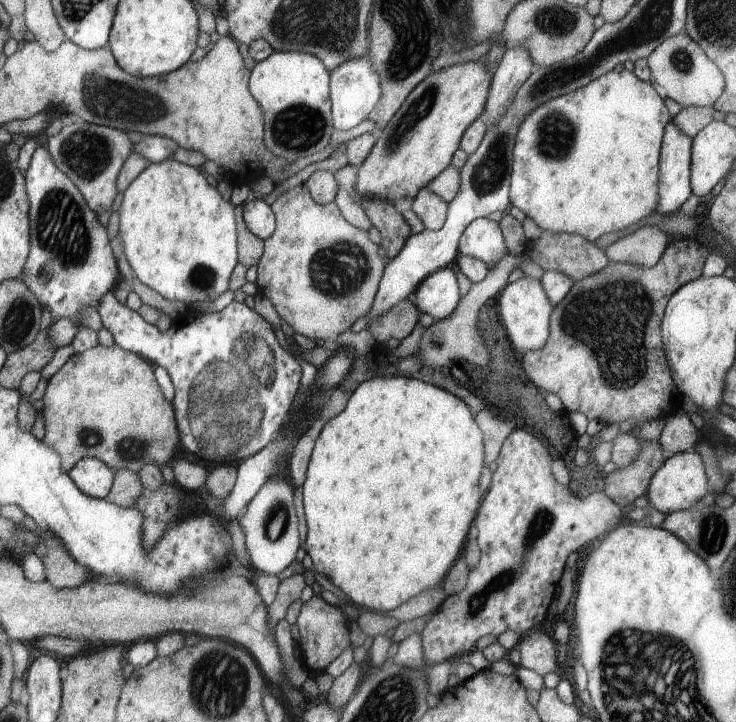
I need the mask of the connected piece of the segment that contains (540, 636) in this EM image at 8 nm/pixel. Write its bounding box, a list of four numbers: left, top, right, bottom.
[516,629,559,676]

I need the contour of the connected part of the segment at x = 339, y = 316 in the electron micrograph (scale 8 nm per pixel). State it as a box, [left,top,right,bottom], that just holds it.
[257,184,387,341]

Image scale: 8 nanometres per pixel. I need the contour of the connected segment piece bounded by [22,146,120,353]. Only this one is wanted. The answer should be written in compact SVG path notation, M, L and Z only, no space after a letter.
M42 146L42 147L40 147L40 148L39 148L39 149L38 149L38 150L37 150L37 151L36 151L36 154L35 154L35 155L34 155L34 158L33 158L33 161L32 161L32 164L31 164L31 167L30 167L30 170L29 170L29 171L28 171L28 172L27 172L27 173L26 173L26 175L27 175L27 179L28 179L28 182L27 182L27 187L28 187L28 188L29 188L29 195L30 195L30 200L31 200L31 219L32 219L32 220L33 220L33 247L32 247L32 252L31 252L31 255L30 255L30 258L29 258L29 259L28 259L28 260L27 260L27 263L26 263L26 268L25 268L25 271L24 271L24 274L23 274L23 276L22 276L22 278L23 278L23 279L24 279L24 280L25 280L25 281L26 281L26 282L27 282L27 283L28 283L28 284L29 284L29 285L30 285L30 288L31 288L31 289L32 289L32 290L33 290L33 291L34 291L34 292L35 292L35 293L36 293L36 294L37 294L37 295L38 295L38 298L40 298L40 300L41 300L41 301L42 301L42 302L43 302L43 303L44 303L44 304L45 304L45 308L48 308L48 309L49 309L49 310L50 310L50 312L52 312L52 316L53 316L53 320L60 320L60 319L63 319L63 318L64 318L64 317L68 317L68 318L72 318L72 320L75 320L75 323L78 323L78 324L79 324L79 329L80 329L80 332L79 332L79 333L78 333L78 336L77 336L77 337L76 337L76 340L75 340L75 341L74 341L74 342L73 342L73 344L72 344L72 346L74 346L74 349L75 349L75 350L76 350L76 352L78 352L78 353L81 353L81 352L86 352L86 351L89 351L89 350L92 350L92 349L93 349L93 348L94 348L94 347L97 347L97 346L98 346L98 345L100 345L100 334L98 334L98 331L94 331L94 330L92 330L92 329L90 329L90 328L86 328L86 326L82 326L82 325L81 325L81 324L80 324L80 323L79 323L79 322L78 322L78 316L80 316L80 312L82 312L82 310L80 310L80 309L81 309L81 308L82 308L82 307L83 307L83 309L85 309L85 308L86 308L86 307L89 307L89 306L92 306L92 307L95 307L95 308L96 308L96 309L97 309L97 310L98 310L98 308L100 308L100 306L101 306L101 300L102 300L102 299L104 299L104 298L105 298L105 296L106 296L106 295L108 295L108 294L109 294L109 292L110 292L110 288L114 288L114 284L116 284L116 280L118 280L118 274L120 274L120 272L118 272L118 266L116 266L116 258L114 258L114 254L112 254L112 246L110 246L110 234L108 234L108 228L105 228L105 227L104 227L104 224L102 224L102 222L100 222L100 215L99 215L99 214L98 214L98 213L97 213L97 212L96 212L96 211L95 211L95 210L94 210L94 209L93 209L93 208L92 208L92 207L91 207L91 206L90 206L90 203L89 203L89 200L88 200L88 199L87 199L87 198L86 198L86 195L85 195L85 194L84 194L84 193L83 193L83 192L82 192L82 189L81 189L81 188L80 188L80 187L79 187L79 186L78 186L78 185L77 185L77 184L76 184L76 183L75 183L75 182L74 182L74 180L72 180L72 179L71 179L71 178L70 178L70 176L68 176L68 175L67 175L67 174L66 174L66 172L64 172L64 171L63 171L63 170L62 170L62 169L61 169L61 168L60 168L60 167L59 167L59 166L58 166L58 163L57 163L57 162L56 162L56 159L55 159L55 158L54 158L54 155L53 155L53 152L52 152L52 151L51 151L51 150L50 150L50 149L49 149L49 148L46 148L46 146Z

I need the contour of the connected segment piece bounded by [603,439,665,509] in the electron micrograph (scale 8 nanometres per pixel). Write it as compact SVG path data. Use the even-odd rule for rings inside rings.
M658 440L641 441L640 456L627 467L618 467L605 476L604 493L623 509L631 508L634 500L649 490L653 476L665 463Z

